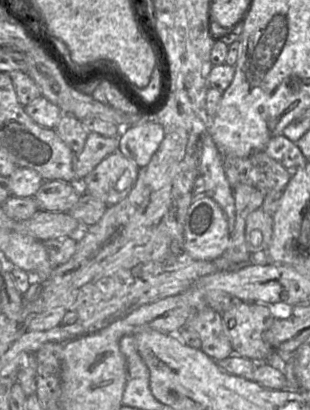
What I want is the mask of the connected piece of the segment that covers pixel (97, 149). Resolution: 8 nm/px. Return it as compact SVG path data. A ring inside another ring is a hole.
M89 132L83 150L74 155L74 171L76 183L80 184L83 179L107 156L117 151L118 138L104 137L96 132Z

